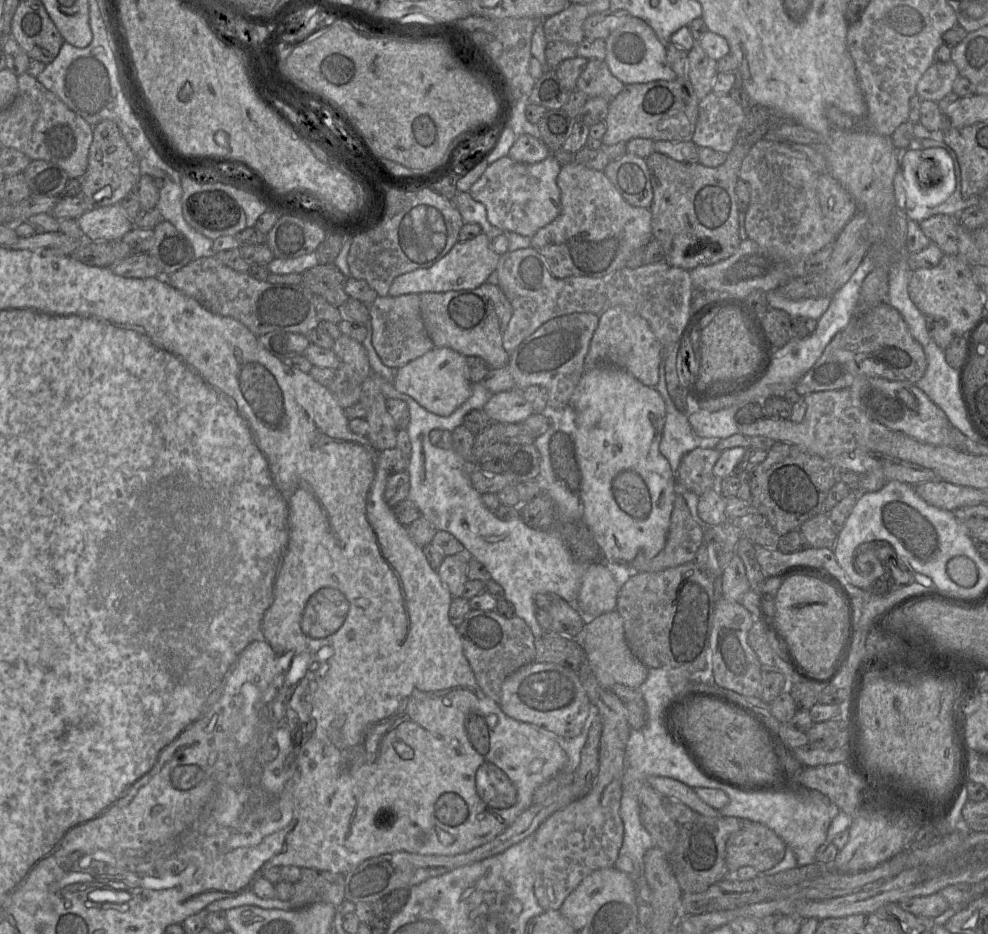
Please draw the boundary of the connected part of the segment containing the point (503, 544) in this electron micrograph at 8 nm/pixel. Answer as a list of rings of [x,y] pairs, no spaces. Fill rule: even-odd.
[[[373,373],[371,376],[373,376],[376,385],[385,398],[400,399],[408,405],[410,420],[406,430],[411,442],[411,453],[406,468],[410,477],[410,490],[407,499],[417,505],[421,515],[431,522],[437,531],[443,530],[451,533],[462,543],[465,547],[465,553],[469,557],[478,560],[486,567],[491,575],[491,579],[503,587],[505,598],[515,607],[516,616],[522,618],[527,623],[535,638],[539,638],[544,632],[535,617],[535,594],[539,592],[553,592],[577,611],[578,607],[576,604],[578,604],[577,599],[582,577],[592,563],[578,563],[557,532],[533,529],[527,526],[520,516],[509,521],[500,520],[493,511],[484,505],[481,498],[482,494],[473,487],[469,477],[471,466],[463,461],[453,448],[443,449],[430,443],[429,434],[432,430],[438,429],[452,432],[463,424],[464,417],[468,412],[474,409],[482,409],[492,393],[480,382],[472,383],[470,397],[450,415],[440,416],[424,409],[409,395],[399,392],[390,381]]]

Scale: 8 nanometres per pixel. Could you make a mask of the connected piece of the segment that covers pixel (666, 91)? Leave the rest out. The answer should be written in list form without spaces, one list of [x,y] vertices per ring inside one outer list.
[[[687,77],[673,81],[655,80],[646,83],[627,84],[609,103],[604,119],[606,131],[601,138],[603,146],[633,138],[653,141],[691,141],[698,118],[699,99]]]

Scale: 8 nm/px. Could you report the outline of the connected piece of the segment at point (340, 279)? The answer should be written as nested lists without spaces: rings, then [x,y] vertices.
[[[334,263],[317,264],[301,275],[301,284],[331,305],[340,308],[349,299],[349,295],[345,292],[347,278]]]

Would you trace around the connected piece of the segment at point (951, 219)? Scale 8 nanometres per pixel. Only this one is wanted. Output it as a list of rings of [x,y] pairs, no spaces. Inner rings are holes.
[[[936,214],[918,222],[930,242],[935,243],[944,254],[958,255],[959,226],[957,216]]]

